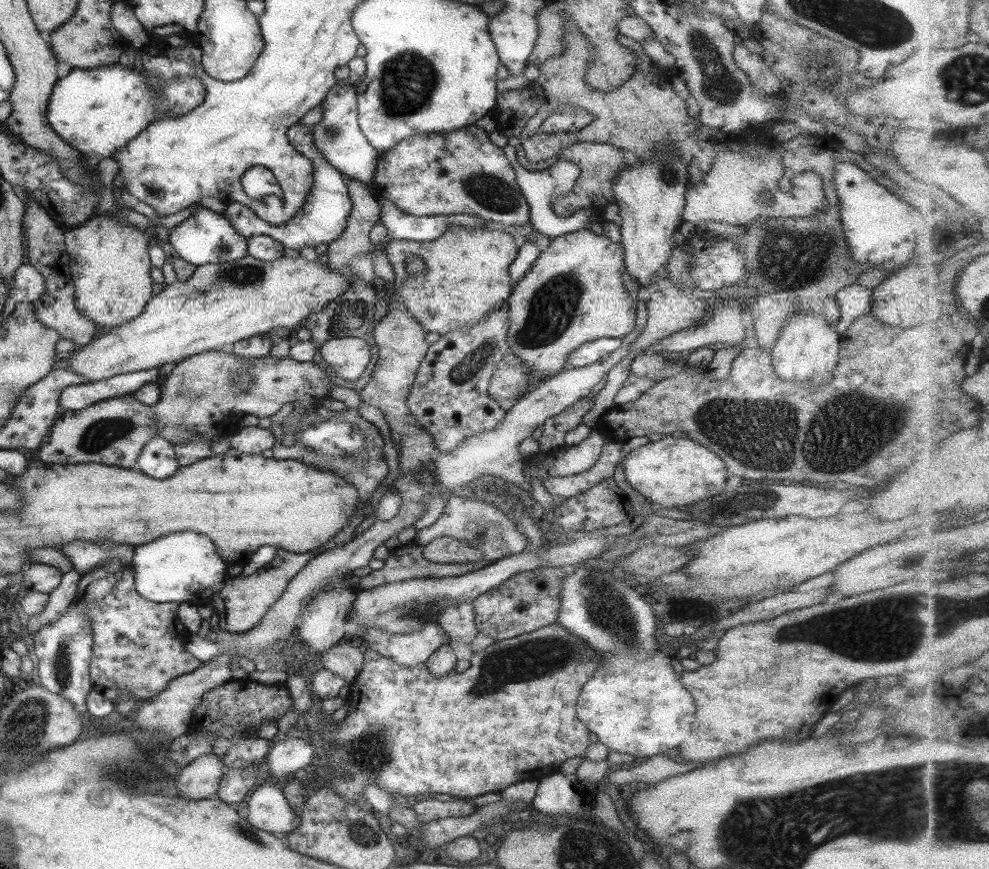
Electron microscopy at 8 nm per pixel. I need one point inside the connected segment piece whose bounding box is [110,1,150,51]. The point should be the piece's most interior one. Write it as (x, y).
(122, 18)

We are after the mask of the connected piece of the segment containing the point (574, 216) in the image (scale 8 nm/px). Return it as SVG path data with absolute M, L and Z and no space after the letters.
M505 145L502 148L504 155L506 156L511 168L514 172L514 177L518 187L520 188L521 194L525 197L529 218L527 224L531 225L539 234L548 237L549 239L569 234L581 229L587 229L591 220L599 220L601 224L602 215L592 207L589 208L578 208L572 212L569 216L561 217L557 216L553 212L553 206L551 201L561 197L561 195L567 195L567 192L573 189L575 181L579 177L579 167L575 166L569 161L557 161L555 164L549 166L547 170L541 172L531 172L525 170L518 162L515 154L515 149L512 146Z

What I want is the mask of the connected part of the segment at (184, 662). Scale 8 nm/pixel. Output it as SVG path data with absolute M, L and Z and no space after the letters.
M129 564L107 595L85 601L93 644L88 675L93 691L112 703L121 692L149 700L163 692L176 676L193 672L202 662L184 649L190 633L177 617L179 603L154 603L145 600L134 587L133 567Z

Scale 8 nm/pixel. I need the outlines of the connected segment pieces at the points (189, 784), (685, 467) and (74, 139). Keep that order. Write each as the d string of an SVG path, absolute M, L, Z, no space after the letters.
M215 754L197 756L176 774L177 794L183 800L215 799L224 772L225 766Z
M667 435L663 439L649 441L624 455L622 465L625 482L647 502L663 508L681 508L727 491L729 474L722 460L707 448L682 436Z
M119 64L99 65L92 69L71 68L66 76L53 84L45 117L53 132L79 153L111 158L157 116L177 118L200 106L203 96L205 87L195 77L163 81L163 87L153 94L145 84L145 72L139 75L134 69Z

